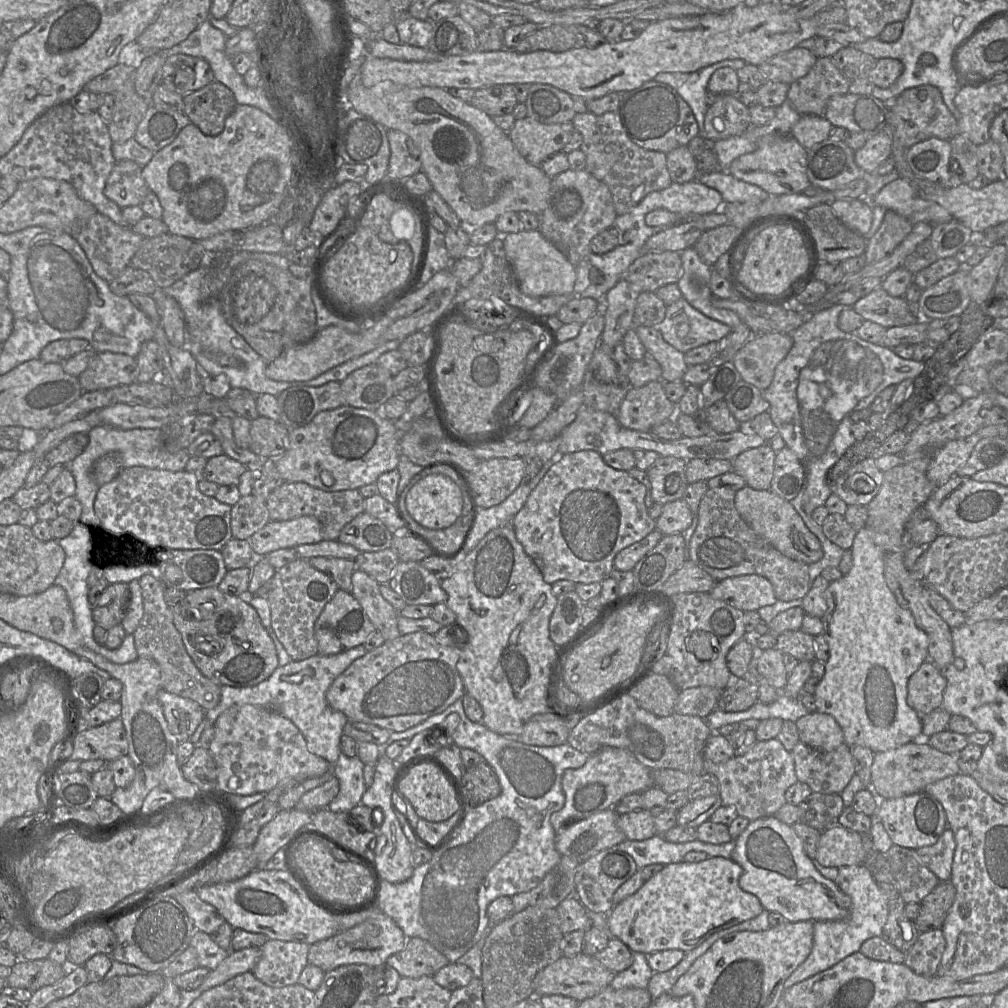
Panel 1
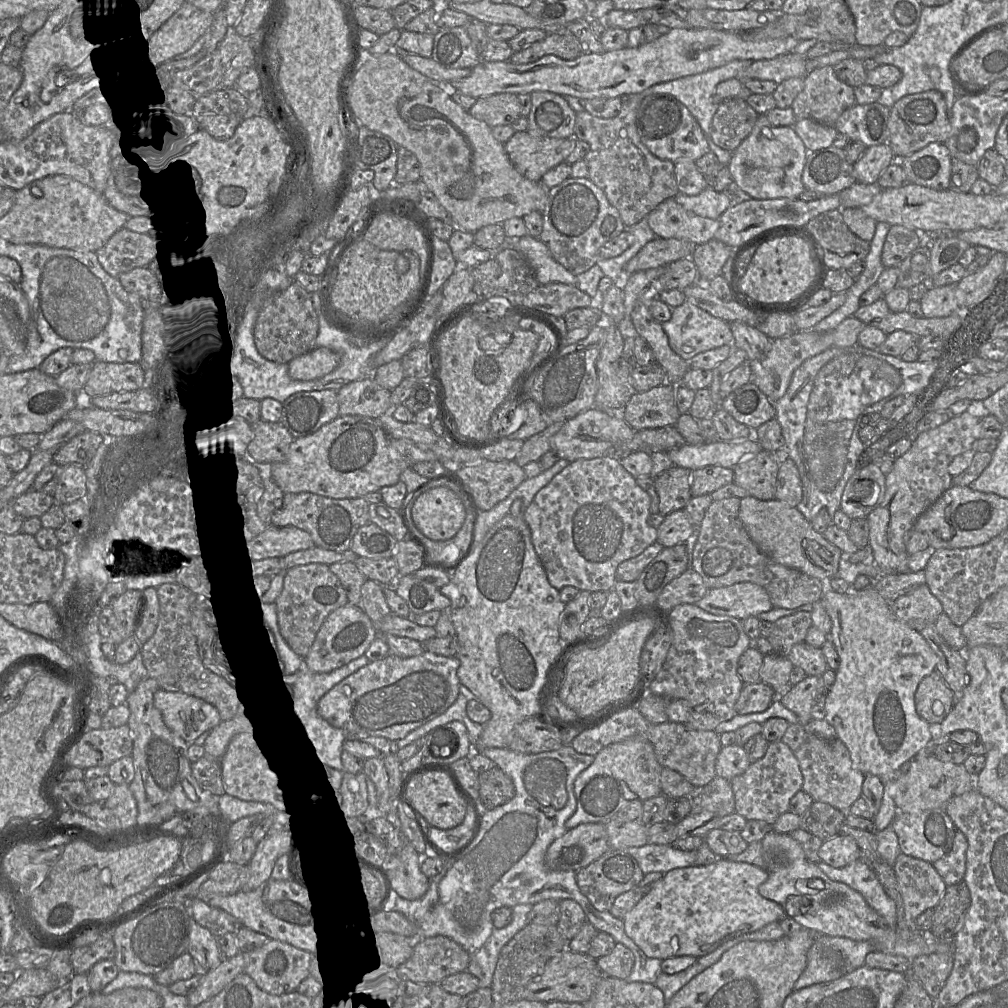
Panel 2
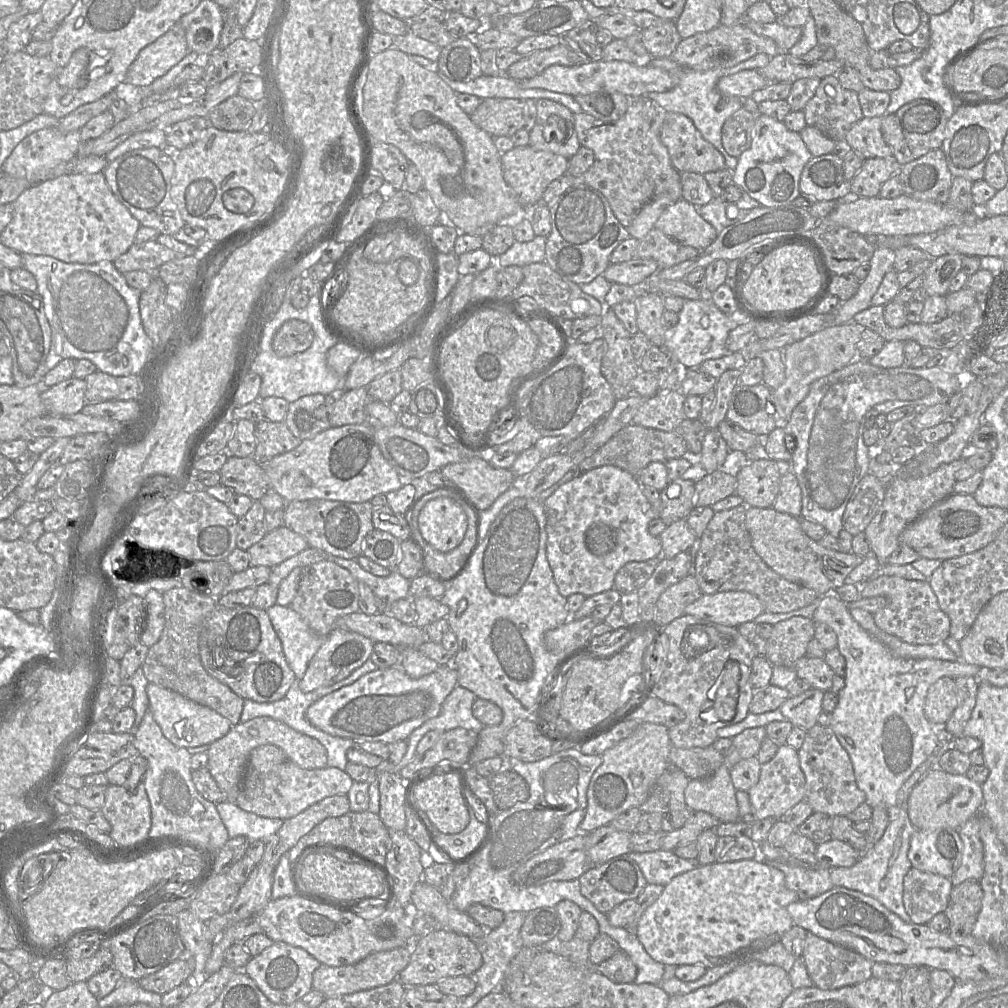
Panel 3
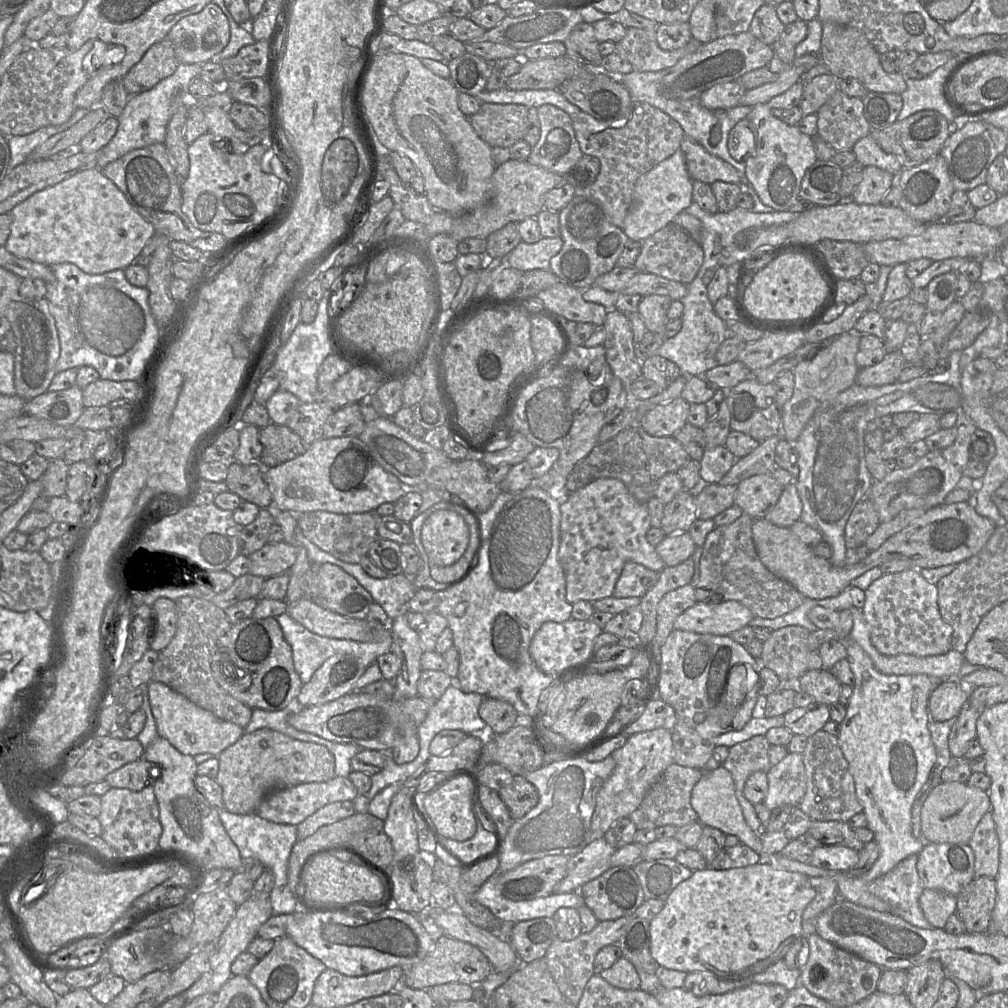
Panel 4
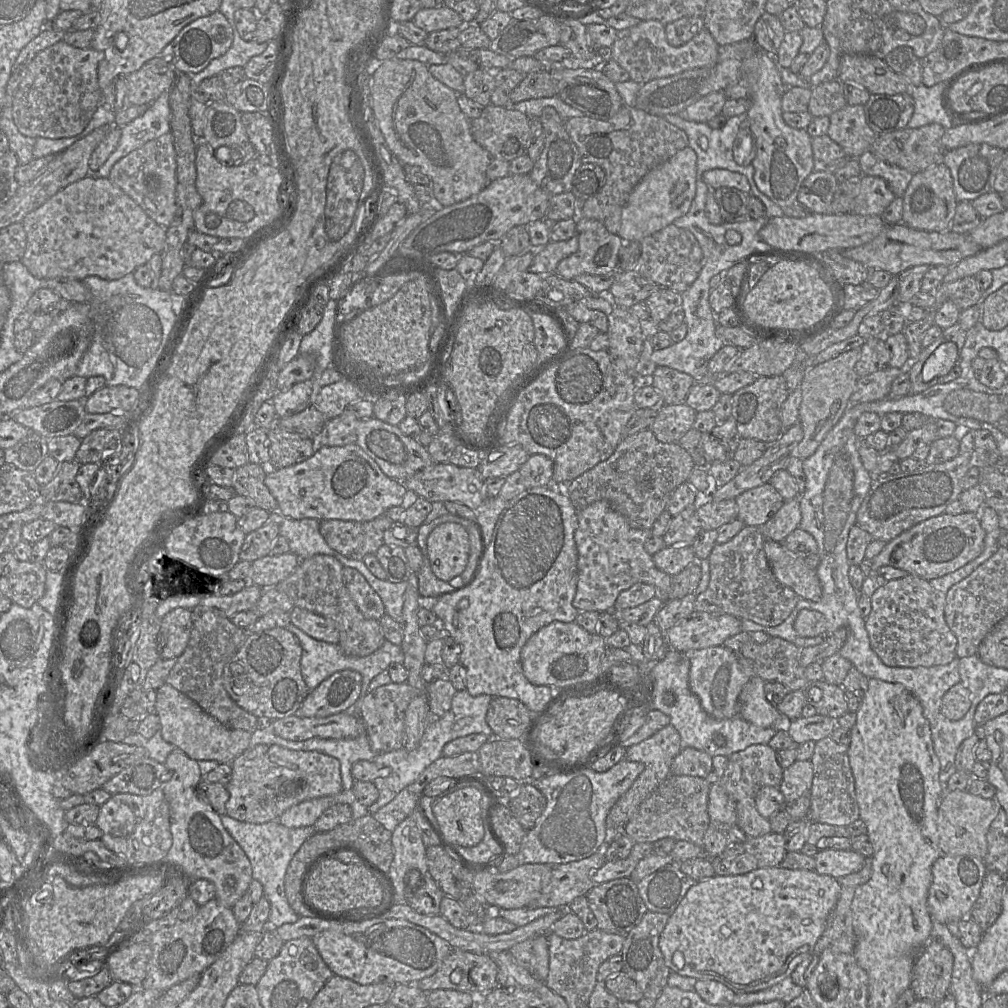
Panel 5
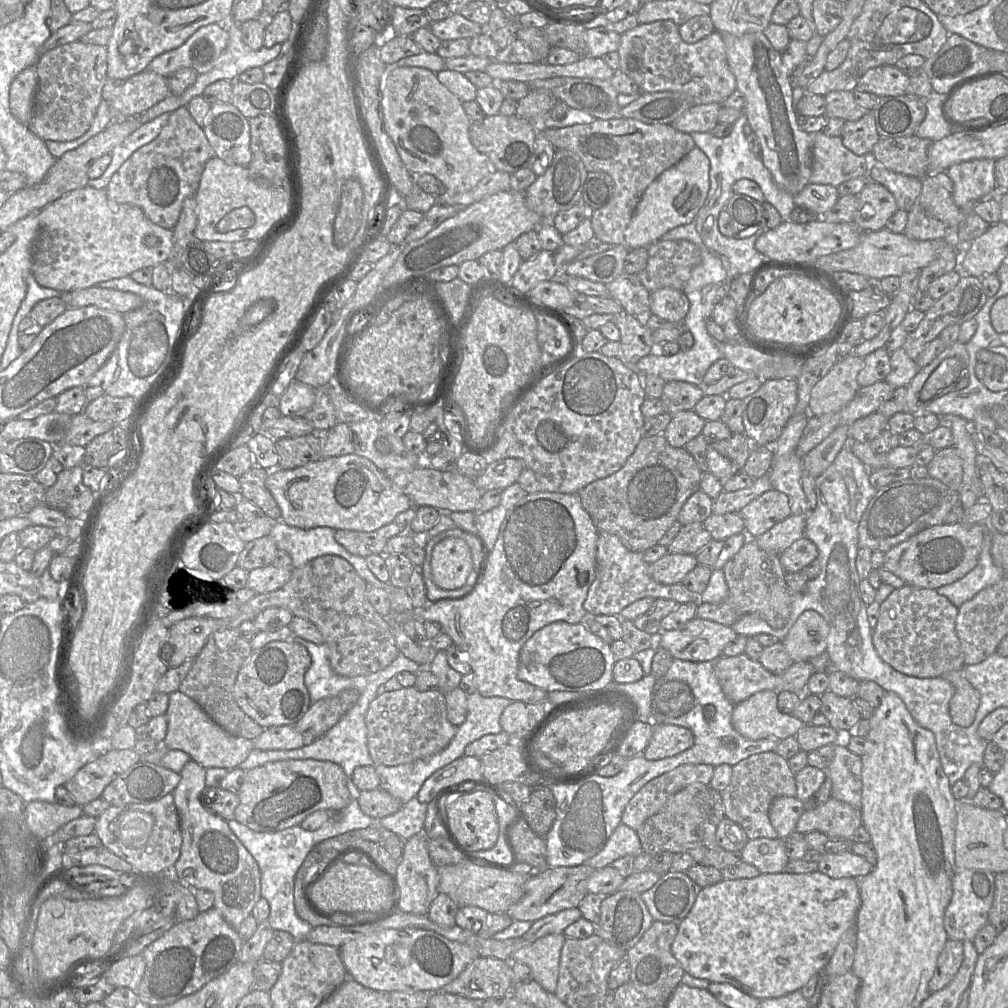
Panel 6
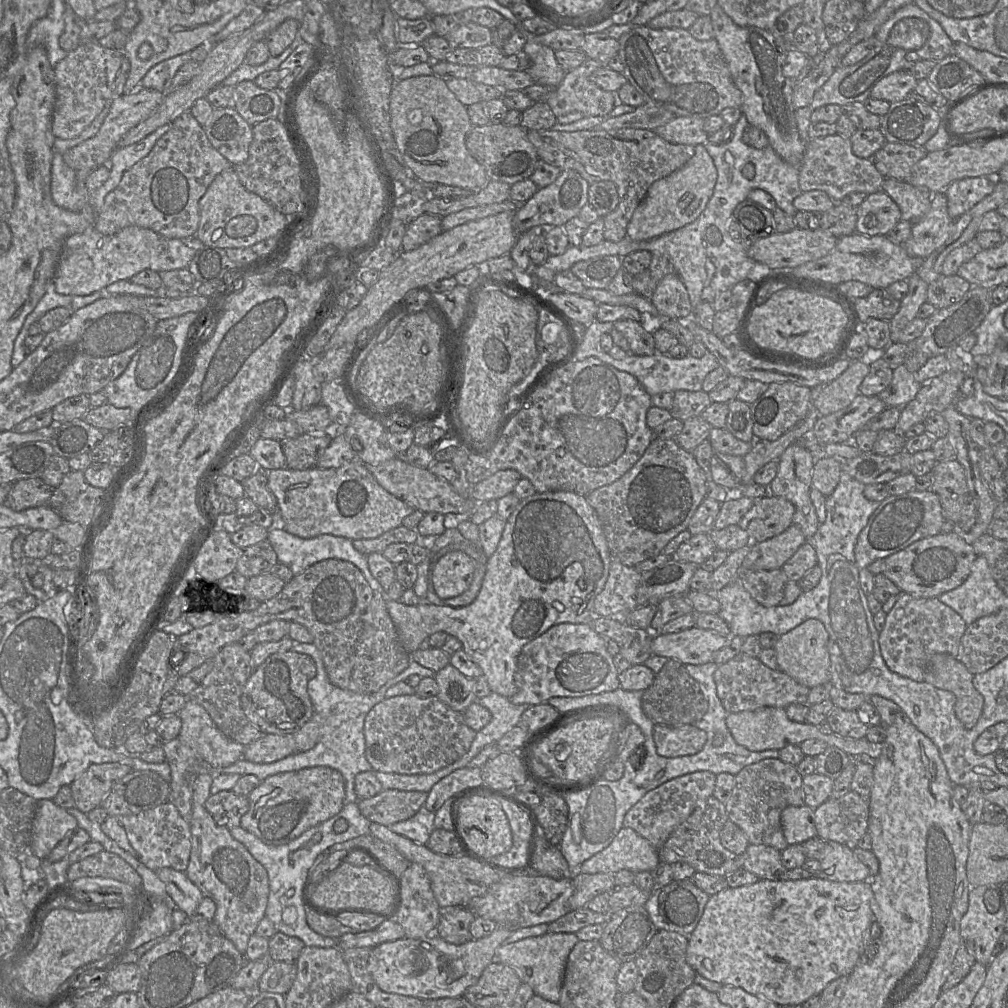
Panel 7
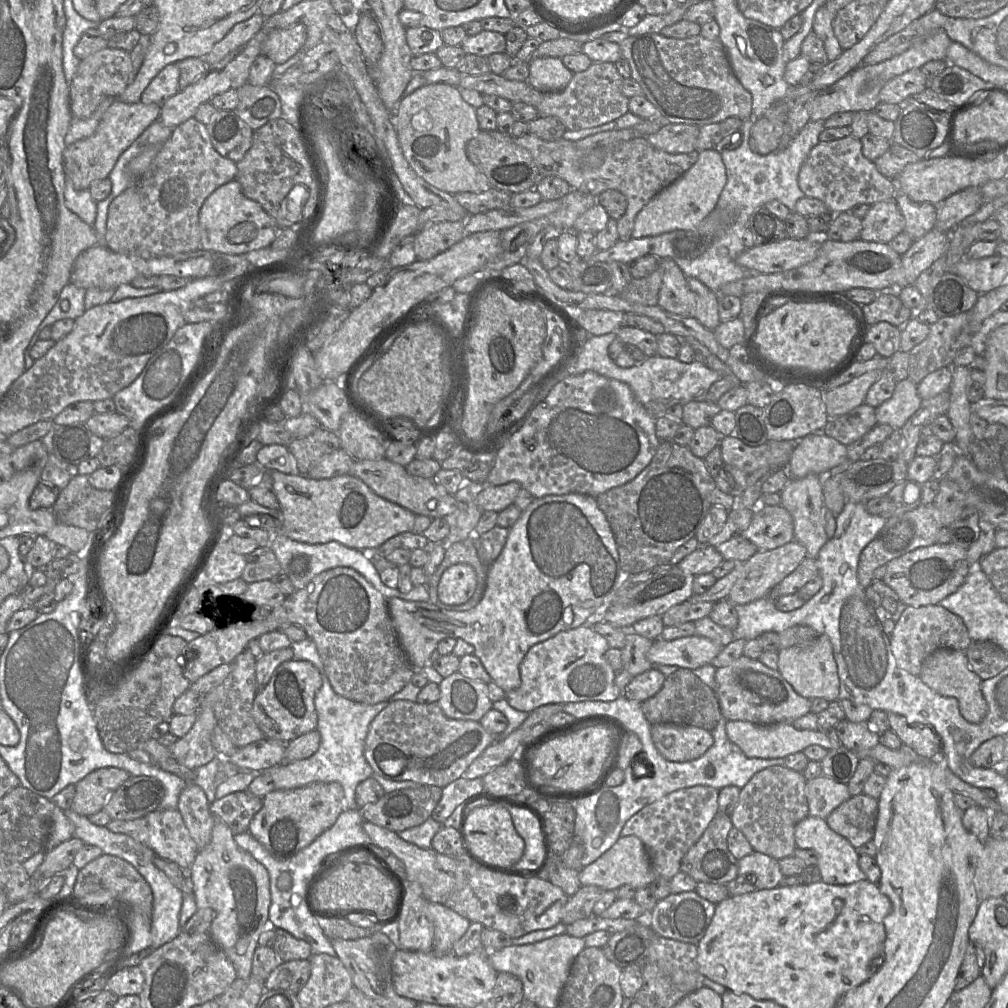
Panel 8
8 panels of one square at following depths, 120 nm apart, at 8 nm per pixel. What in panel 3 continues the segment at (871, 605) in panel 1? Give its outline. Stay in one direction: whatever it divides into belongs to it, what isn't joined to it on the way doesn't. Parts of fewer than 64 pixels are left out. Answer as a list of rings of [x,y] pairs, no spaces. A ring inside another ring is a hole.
[[[835,591],[820,596],[820,604],[813,615],[814,623],[828,625],[837,636],[837,649],[846,662],[845,686],[838,692],[838,703],[830,714],[830,728],[849,754],[858,787],[866,795],[866,803],[872,808],[883,807],[887,812],[897,805],[898,793],[914,771],[935,751],[938,736],[924,712],[929,687],[942,677],[975,677],[981,667],[975,664],[939,659],[898,658],[877,639],[870,636],[852,617],[847,604]]]

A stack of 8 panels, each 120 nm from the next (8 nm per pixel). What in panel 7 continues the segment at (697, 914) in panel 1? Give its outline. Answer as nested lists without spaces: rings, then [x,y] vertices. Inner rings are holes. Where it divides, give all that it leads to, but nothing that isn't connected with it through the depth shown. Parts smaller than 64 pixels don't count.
[[[813,876],[801,880],[759,880],[750,885],[727,887],[709,897],[697,927],[688,937],[686,961],[708,980],[740,987],[780,1007],[802,1006],[810,997],[820,995],[831,981],[850,976],[864,951],[873,950],[873,901],[872,880],[837,882]]]

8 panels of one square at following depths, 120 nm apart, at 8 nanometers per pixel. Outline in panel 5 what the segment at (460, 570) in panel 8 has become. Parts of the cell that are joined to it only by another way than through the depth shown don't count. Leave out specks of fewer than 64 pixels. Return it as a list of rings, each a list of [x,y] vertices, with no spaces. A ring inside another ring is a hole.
[[[442,523],[428,535],[427,553],[434,575],[445,582],[456,582],[466,572],[470,556],[469,534],[458,523]]]

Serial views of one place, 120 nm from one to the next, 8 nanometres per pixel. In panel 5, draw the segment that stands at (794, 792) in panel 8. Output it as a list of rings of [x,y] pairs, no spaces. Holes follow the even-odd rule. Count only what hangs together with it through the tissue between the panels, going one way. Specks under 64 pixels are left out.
[[[754,744],[728,757],[728,766],[720,781],[734,804],[737,814],[736,825],[748,838],[763,836],[772,832],[769,820],[757,810],[755,798],[764,786],[779,788],[784,769],[777,761],[777,752],[769,744]]]

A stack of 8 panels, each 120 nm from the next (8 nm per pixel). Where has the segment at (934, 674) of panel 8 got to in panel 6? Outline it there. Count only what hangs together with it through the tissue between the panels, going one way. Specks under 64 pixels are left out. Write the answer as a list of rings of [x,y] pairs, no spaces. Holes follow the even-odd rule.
[[[962,670],[949,671],[942,677],[955,688],[949,702],[952,721],[961,727],[970,726],[980,705],[980,693],[969,683]]]

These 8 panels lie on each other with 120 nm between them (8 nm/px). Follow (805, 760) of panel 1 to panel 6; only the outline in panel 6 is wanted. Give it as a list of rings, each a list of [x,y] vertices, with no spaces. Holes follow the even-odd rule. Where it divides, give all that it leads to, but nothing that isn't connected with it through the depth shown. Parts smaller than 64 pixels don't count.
[[[834,745],[834,758],[827,769],[822,770],[831,780],[831,797],[846,802],[861,810],[862,796],[862,761],[861,756],[851,752],[847,746]]]

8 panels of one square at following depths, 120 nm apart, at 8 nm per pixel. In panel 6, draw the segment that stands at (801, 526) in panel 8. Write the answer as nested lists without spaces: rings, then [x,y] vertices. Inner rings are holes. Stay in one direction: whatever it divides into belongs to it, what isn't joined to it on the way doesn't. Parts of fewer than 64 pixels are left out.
[[[809,412],[793,413],[772,447],[772,465],[768,473],[772,488],[786,494],[792,515],[806,517],[809,505],[801,485],[803,457],[796,453],[797,444],[807,424]]]

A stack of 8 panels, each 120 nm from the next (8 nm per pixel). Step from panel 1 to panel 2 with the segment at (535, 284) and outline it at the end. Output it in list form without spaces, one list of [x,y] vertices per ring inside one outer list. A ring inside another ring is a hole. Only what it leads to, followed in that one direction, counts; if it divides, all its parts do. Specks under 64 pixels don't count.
[[[529,234],[514,241],[514,247],[521,252],[532,267],[536,279],[541,284],[564,283],[577,286],[577,276],[558,263],[548,247]]]

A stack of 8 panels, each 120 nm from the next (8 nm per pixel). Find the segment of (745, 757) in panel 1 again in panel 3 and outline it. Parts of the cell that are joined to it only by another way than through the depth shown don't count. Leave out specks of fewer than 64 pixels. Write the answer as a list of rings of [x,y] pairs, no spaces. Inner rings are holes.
[[[786,743],[780,744],[776,755],[767,763],[761,764],[760,777],[756,785],[747,793],[752,807],[751,820],[764,818],[780,819],[805,797],[806,780],[801,769],[798,751]]]

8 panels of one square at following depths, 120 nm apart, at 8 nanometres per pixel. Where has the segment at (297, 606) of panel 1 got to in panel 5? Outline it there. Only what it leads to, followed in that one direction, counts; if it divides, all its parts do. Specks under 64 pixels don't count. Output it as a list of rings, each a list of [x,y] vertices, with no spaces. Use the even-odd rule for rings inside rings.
[[[343,568],[343,581],[351,599],[365,618],[379,619],[386,613],[380,596],[356,569]]]

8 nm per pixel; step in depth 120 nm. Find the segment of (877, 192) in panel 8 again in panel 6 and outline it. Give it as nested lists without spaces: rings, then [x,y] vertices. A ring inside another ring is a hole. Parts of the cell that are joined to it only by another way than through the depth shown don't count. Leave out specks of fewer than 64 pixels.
[[[822,132],[812,136],[812,170],[809,183],[832,185],[854,178],[867,178],[871,159],[848,150],[841,137],[830,137]]]

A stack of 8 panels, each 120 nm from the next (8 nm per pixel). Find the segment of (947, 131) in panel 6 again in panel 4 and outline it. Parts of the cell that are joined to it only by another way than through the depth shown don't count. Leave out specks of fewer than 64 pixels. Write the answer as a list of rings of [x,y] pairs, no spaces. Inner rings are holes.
[[[953,55],[943,66],[921,79],[907,78],[907,87],[901,94],[903,105],[897,120],[903,120],[921,110],[935,110],[952,124],[958,113],[943,98],[943,87],[959,56]]]

